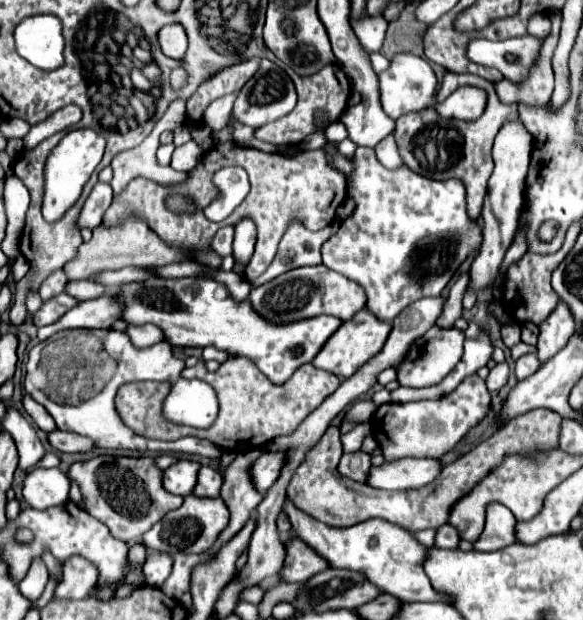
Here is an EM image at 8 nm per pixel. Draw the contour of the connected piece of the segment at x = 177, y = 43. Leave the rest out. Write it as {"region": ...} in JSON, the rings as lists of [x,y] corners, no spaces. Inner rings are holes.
{"region":[[[167,25],[159,31],[159,43],[167,57],[183,59],[187,51],[187,35],[181,25]]]}

